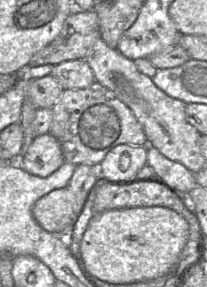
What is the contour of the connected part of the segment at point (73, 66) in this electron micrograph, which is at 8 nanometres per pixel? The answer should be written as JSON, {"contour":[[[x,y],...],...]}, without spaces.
{"contour":[[[83,59],[65,61],[52,67],[50,75],[64,90],[85,89],[95,82],[94,74]]]}

